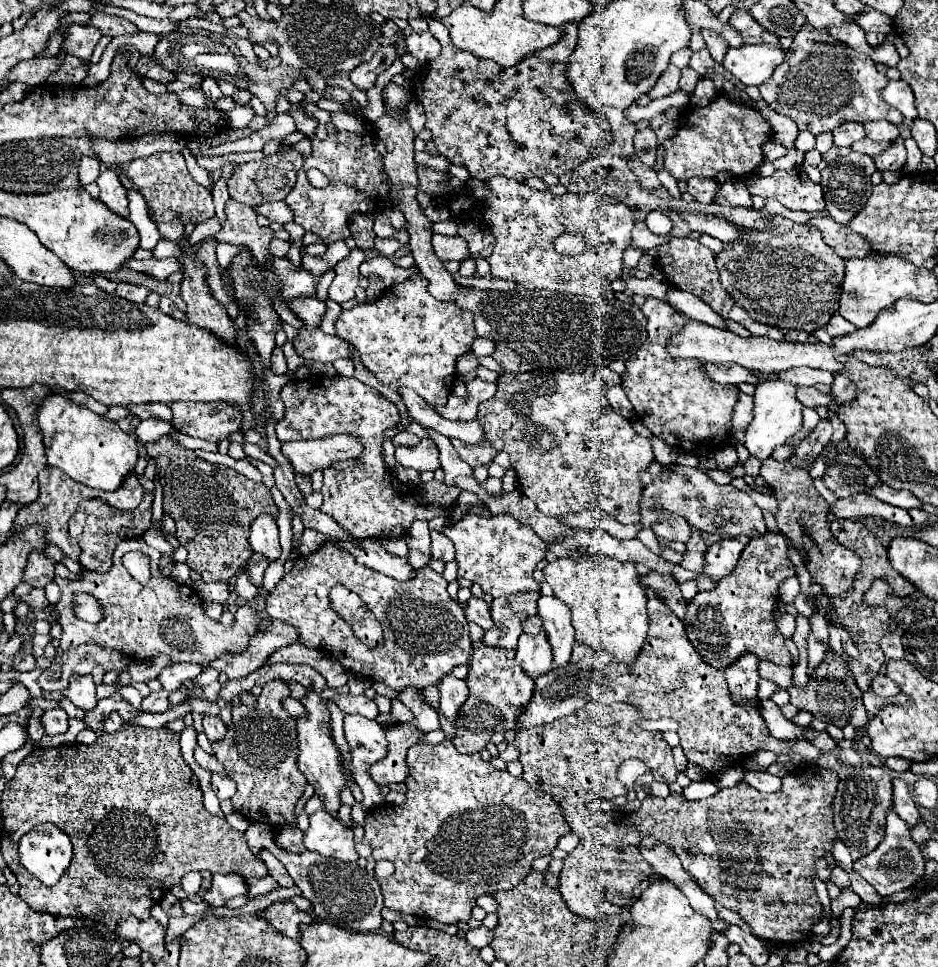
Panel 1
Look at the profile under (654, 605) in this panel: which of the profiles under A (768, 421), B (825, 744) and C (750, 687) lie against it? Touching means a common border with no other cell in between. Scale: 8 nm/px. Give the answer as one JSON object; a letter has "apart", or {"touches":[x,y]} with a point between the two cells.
{"A":"apart","B":{"touches":[812,745]},"C":{"touches":[730,692]}}

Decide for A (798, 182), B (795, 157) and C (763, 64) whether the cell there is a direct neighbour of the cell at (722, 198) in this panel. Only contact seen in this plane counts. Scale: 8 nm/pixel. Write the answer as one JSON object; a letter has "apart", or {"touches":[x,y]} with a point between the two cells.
{"A":{"touches":[747,187]},"B":"apart","C":"apart"}

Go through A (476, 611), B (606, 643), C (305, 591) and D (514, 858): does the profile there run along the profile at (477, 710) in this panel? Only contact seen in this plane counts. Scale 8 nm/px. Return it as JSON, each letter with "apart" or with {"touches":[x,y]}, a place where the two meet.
{"A":{"touches":[477,625]},"B":"apart","C":{"touches":[470,639]},"D":{"touches":[461,751]}}

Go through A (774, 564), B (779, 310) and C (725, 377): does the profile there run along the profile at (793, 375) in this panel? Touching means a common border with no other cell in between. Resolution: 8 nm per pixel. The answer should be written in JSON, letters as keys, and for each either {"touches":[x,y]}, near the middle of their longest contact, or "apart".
{"A":"apart","B":"apart","C":{"touches":[755,376]}}

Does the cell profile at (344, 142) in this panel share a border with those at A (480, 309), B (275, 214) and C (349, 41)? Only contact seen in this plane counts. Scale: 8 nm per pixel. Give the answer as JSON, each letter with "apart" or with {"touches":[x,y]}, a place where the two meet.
{"A":{"touches":[386,173]},"B":{"touches":[290,209]},"C":"apart"}

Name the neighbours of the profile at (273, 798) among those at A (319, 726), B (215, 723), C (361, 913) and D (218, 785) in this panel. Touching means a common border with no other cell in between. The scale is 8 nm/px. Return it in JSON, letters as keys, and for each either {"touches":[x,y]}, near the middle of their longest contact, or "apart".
{"A":{"touches":[297,753]},"B":{"touches":[223,737]},"C":{"touches":[264,823]},"D":{"touches":[234,781]}}

